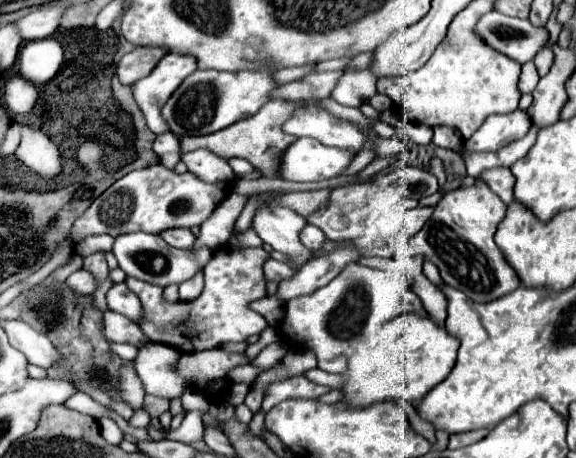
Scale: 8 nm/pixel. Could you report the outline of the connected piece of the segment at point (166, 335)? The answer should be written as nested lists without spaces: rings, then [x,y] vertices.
[[[220,247],[214,251],[210,263],[204,267],[204,291],[192,301],[168,303],[162,295],[162,287],[150,285],[146,281],[126,277],[126,285],[132,293],[138,295],[142,303],[142,319],[138,321],[142,333],[150,343],[164,343],[182,353],[218,349],[226,343],[238,343],[248,339],[254,333],[260,333],[268,327],[266,319],[250,309],[250,303],[266,295],[264,263],[270,255],[260,247]]]

